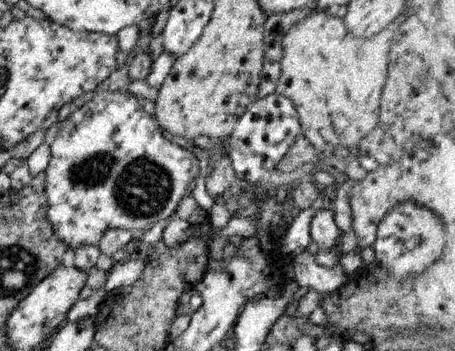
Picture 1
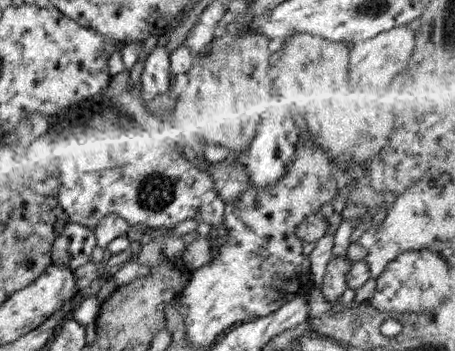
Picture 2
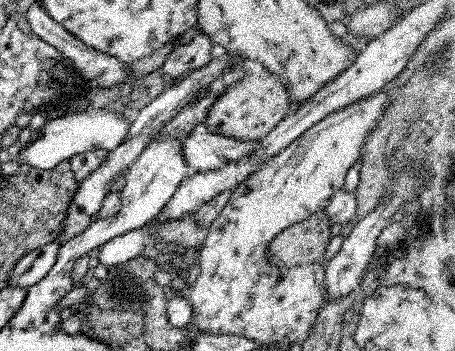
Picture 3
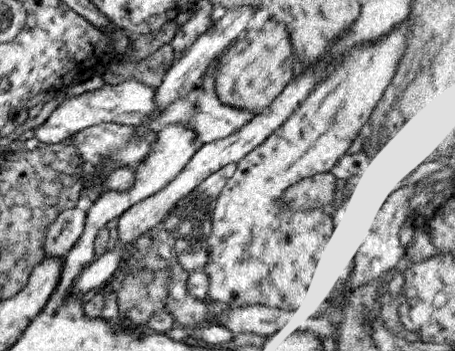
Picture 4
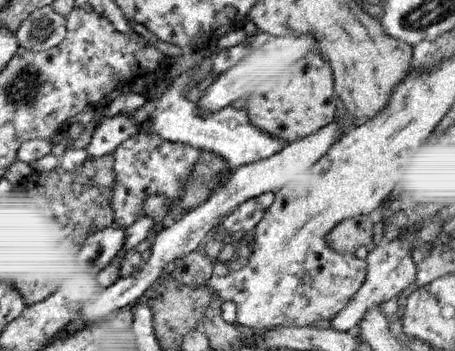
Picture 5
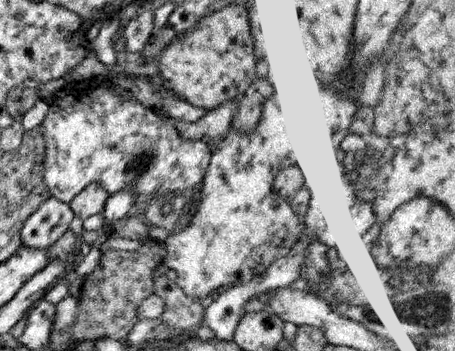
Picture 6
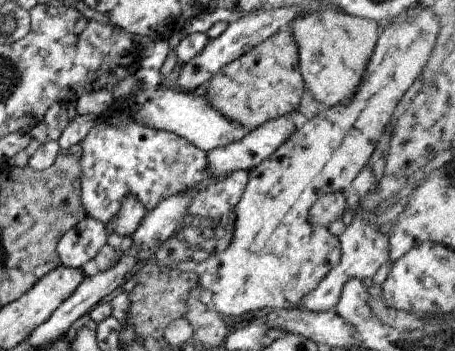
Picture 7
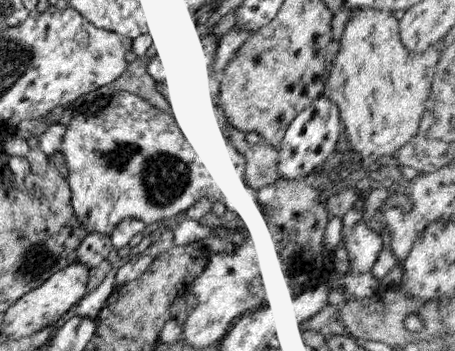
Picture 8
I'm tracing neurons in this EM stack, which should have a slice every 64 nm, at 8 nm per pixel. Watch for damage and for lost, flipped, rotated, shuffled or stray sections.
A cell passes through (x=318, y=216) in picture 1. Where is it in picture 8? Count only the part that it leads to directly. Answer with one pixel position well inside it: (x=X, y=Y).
(x=365, y=247)

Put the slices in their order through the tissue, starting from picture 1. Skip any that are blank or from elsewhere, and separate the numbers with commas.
1, 8, 2, 6, 7, 5, 4, 3

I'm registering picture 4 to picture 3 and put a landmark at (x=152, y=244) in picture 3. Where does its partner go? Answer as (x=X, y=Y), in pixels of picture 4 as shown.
(x=166, y=212)

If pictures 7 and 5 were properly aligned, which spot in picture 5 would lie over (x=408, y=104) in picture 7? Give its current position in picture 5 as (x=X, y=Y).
(x=439, y=132)

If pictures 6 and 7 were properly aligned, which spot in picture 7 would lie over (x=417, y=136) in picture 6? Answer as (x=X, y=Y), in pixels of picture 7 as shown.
(x=430, y=177)

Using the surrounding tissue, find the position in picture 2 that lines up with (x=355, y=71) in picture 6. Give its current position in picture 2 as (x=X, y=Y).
(x=352, y=116)

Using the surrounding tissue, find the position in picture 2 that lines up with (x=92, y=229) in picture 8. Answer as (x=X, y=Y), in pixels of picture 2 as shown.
(x=76, y=226)

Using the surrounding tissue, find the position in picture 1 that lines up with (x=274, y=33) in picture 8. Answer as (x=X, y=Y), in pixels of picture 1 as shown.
(x=205, y=46)

